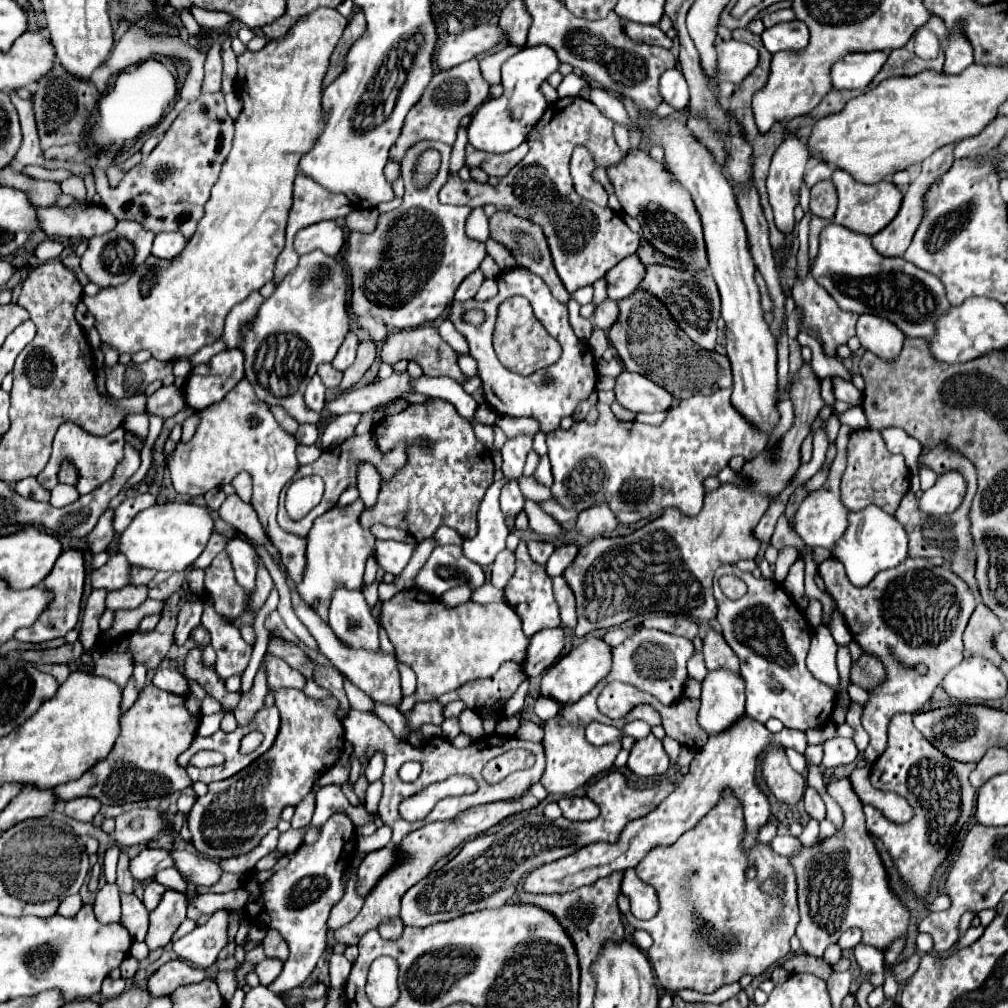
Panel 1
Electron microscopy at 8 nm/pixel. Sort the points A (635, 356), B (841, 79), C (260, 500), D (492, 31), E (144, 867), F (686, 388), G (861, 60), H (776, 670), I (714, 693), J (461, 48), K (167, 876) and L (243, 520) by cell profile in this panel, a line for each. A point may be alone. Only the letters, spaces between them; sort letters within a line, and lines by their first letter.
A F
B G
C
D J
E
H
I
K
L

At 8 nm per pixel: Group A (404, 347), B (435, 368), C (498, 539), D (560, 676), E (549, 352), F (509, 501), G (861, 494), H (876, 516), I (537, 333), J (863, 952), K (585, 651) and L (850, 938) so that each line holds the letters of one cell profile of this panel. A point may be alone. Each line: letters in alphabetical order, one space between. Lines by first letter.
A B
C
D K
E I
F
G
H
J
L

